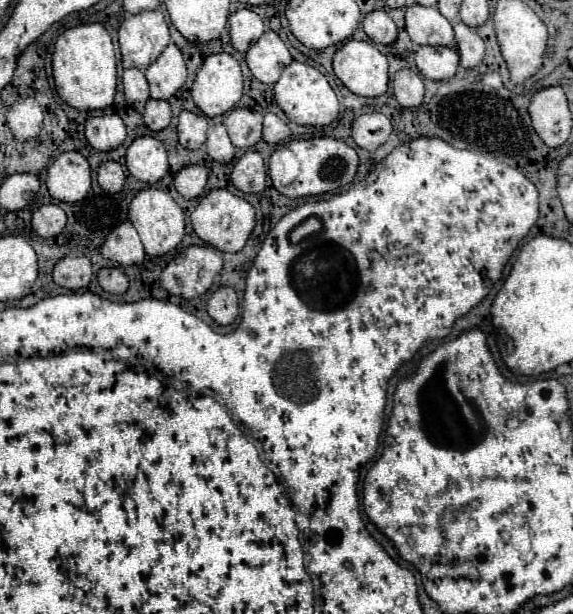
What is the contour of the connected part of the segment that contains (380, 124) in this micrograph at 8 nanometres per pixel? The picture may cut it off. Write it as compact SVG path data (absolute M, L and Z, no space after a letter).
M380 112L362 114L352 124L352 138L354 138L354 142L360 148L370 150L370 152L380 148L388 140L390 132L392 132L392 124Z

